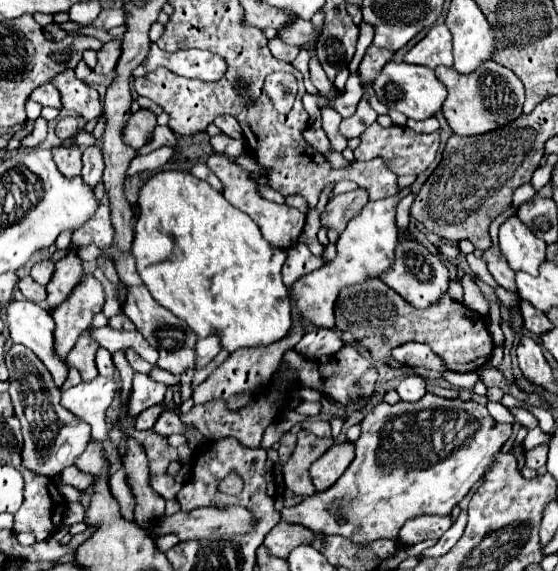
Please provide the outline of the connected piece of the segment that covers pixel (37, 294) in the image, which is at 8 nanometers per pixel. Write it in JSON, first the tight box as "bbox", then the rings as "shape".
{"bbox":[17,276,47,302],"shape":[[[23,276],[17,286],[19,286],[21,294],[23,294],[27,300],[31,300],[31,302],[43,302],[45,296],[47,296],[45,288],[43,288],[41,284],[37,284],[31,276]]]}

